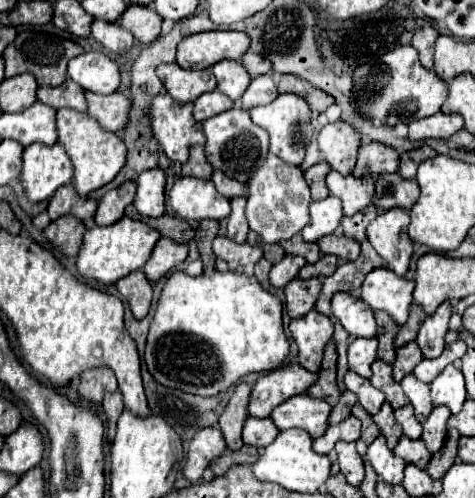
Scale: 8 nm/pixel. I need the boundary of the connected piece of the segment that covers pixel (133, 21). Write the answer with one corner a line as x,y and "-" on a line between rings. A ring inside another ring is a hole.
129,6
123,12
119,26
129,30
141,44
151,44
161,34
161,18
151,6

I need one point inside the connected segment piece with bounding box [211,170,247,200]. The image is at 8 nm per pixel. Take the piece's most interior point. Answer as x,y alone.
228,187

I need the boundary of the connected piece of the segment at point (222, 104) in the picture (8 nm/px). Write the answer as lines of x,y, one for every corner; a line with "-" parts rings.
213,90
211,94
201,94
201,98
193,102
193,118
195,118
195,122
203,122
211,116
217,116
217,114
229,110
231,106
233,106
233,102
227,102
227,98
223,98
223,94

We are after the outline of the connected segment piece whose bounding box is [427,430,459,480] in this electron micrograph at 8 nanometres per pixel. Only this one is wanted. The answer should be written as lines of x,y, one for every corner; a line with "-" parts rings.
449,430
443,448
437,454
431,456
431,462
427,466
427,474
433,480
441,480
443,474
455,464
455,458
457,458
457,440
459,440
459,432
457,430

